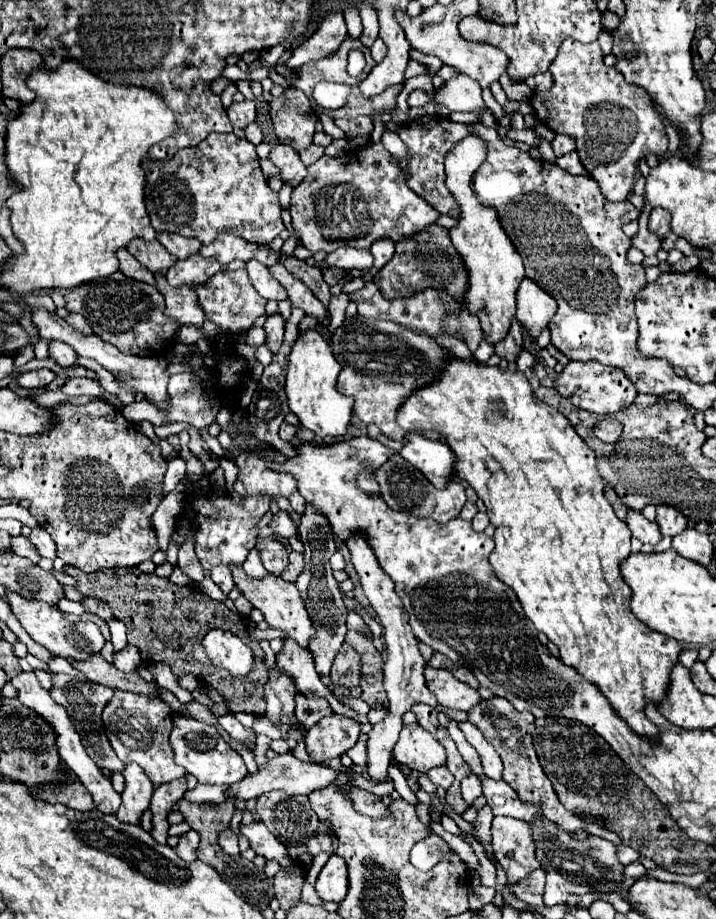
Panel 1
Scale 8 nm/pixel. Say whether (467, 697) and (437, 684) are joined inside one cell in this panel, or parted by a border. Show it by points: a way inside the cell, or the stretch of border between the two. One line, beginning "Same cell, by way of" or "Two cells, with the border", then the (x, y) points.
Same cell, by way of (463, 692), (436, 690)

